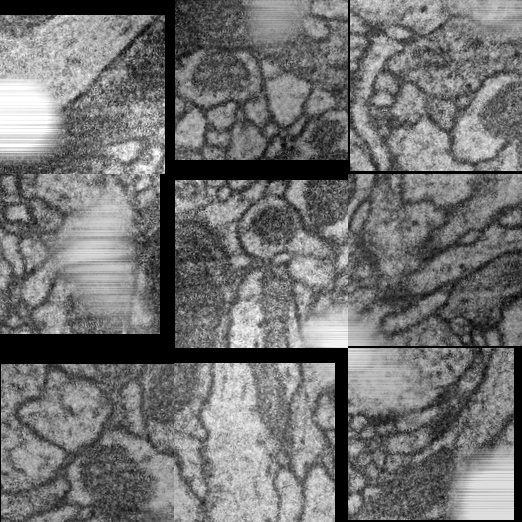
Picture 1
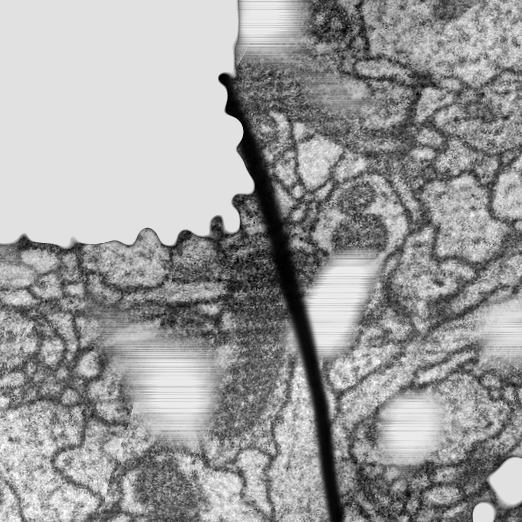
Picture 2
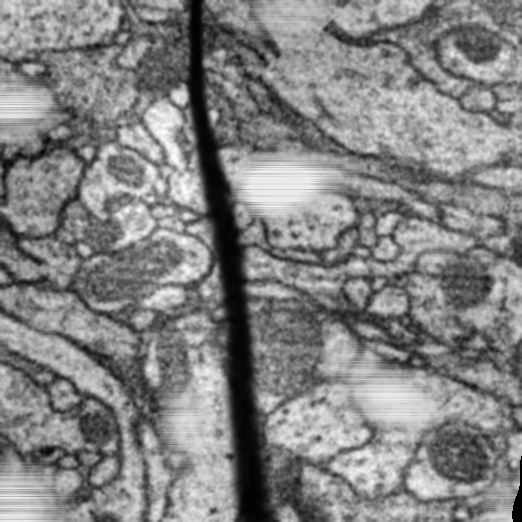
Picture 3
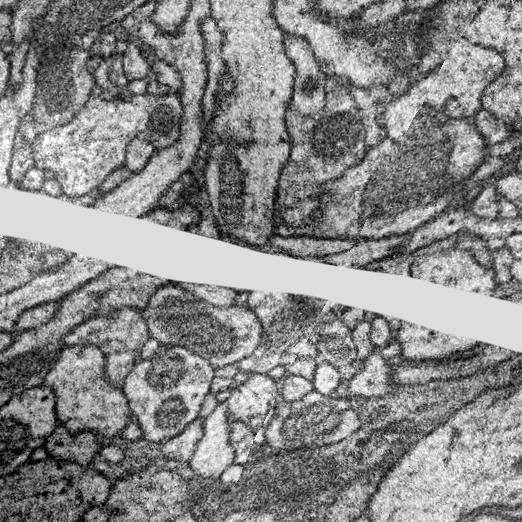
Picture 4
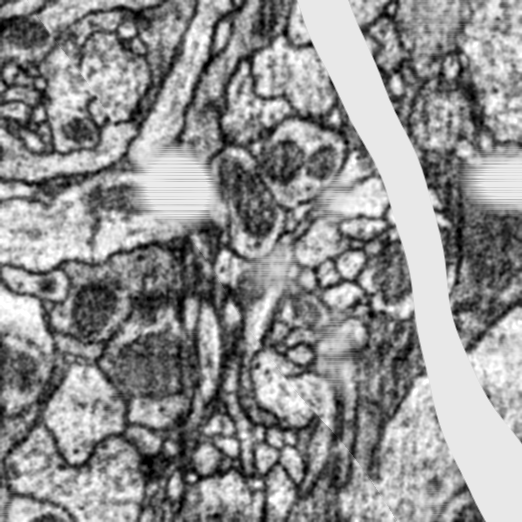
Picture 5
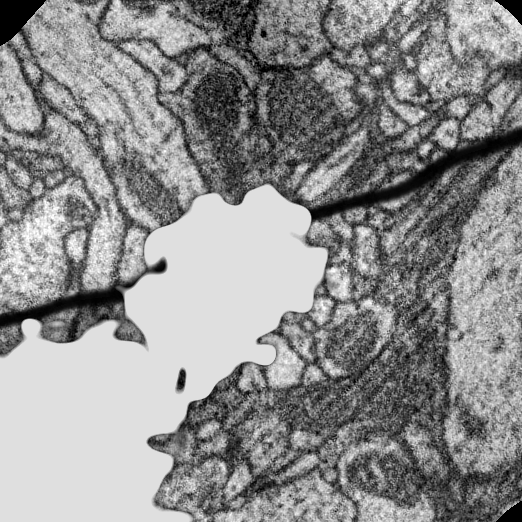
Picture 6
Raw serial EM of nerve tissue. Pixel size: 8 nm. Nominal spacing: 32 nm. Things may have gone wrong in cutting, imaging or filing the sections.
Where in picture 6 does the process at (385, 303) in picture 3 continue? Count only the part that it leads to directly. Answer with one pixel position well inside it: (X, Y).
(405, 88)

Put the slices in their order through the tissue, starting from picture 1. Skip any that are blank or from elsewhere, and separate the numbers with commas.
1, 2, 6, 5, 4, 3

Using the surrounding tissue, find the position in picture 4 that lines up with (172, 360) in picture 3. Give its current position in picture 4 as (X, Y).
(231, 193)

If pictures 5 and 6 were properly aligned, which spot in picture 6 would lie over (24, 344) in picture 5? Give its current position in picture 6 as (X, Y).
(195, 18)

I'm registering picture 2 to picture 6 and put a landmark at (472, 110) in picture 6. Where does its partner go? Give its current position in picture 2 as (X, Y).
(12, 289)

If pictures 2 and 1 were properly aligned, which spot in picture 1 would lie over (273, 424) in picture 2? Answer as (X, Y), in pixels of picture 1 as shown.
(201, 406)

